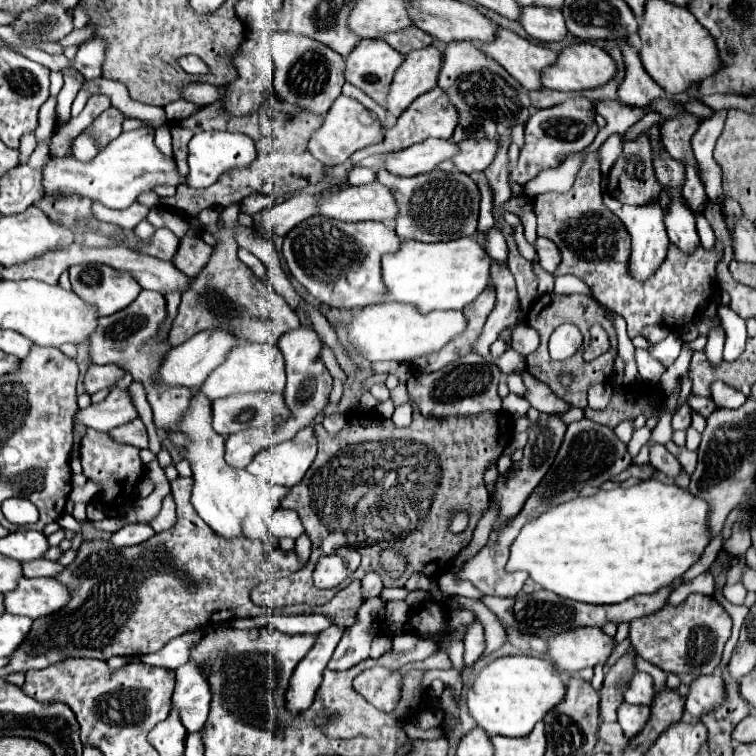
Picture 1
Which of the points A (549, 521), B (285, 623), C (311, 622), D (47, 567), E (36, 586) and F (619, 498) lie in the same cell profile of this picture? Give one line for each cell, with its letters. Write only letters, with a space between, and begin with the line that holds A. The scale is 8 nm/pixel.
A F
B C
D
E

